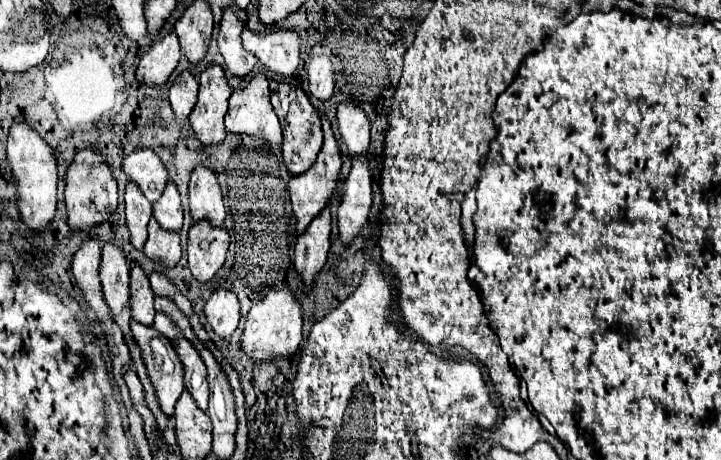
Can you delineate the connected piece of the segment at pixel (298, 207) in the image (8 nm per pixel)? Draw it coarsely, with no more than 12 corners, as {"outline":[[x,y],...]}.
{"outline":[[324,114],[322,150],[290,178],[296,236],[330,204],[342,166]]}

